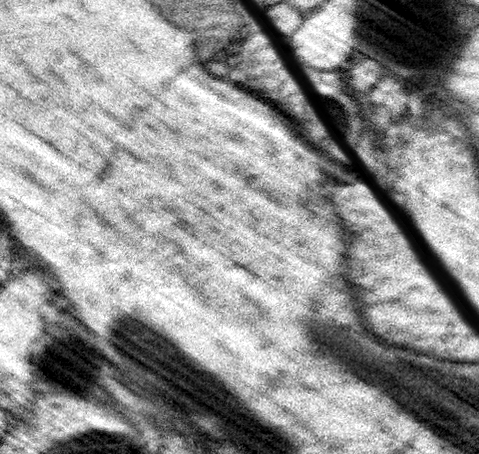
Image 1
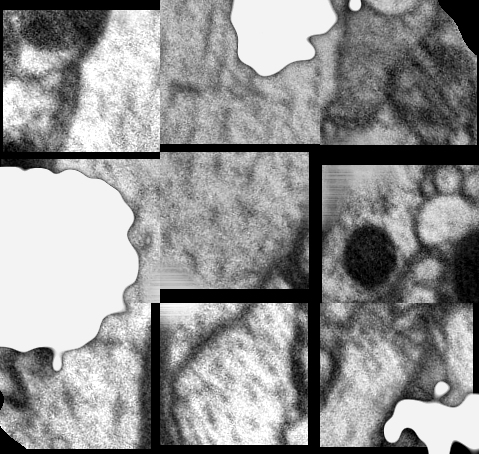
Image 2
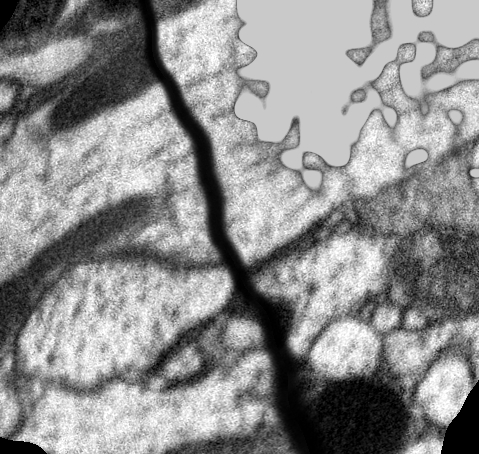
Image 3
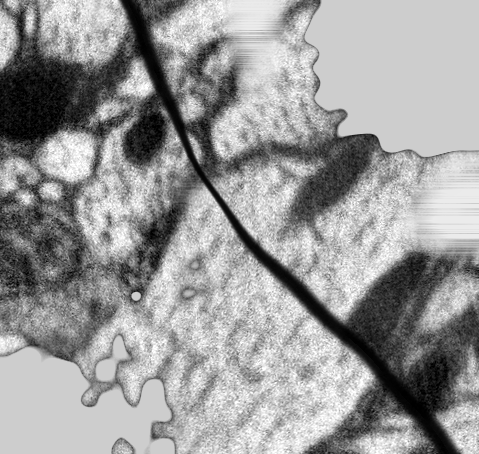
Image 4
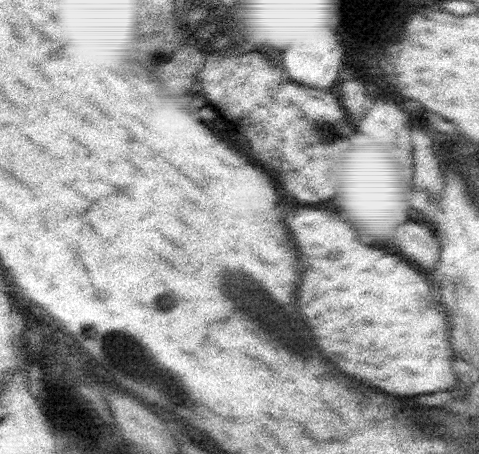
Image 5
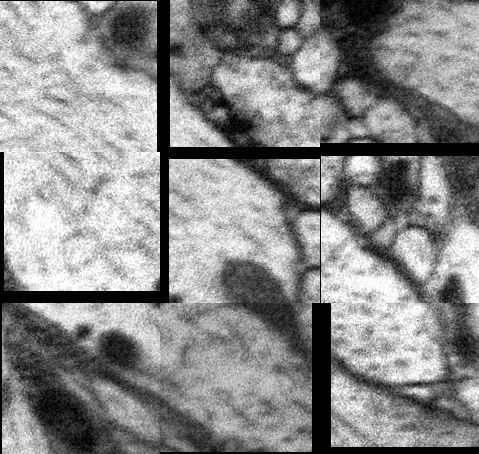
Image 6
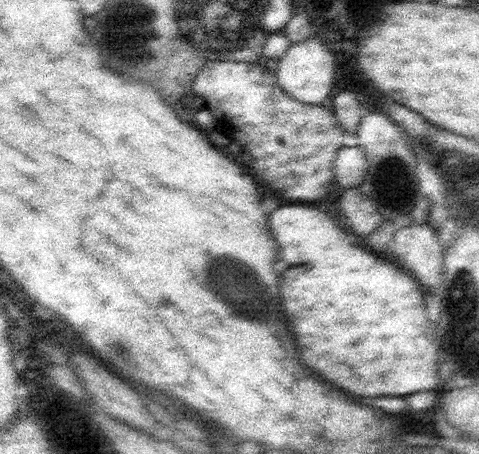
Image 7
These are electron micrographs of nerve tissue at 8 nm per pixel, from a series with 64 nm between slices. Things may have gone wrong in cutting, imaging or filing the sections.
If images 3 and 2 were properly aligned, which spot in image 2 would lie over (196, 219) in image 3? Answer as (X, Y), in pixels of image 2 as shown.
(208, 268)

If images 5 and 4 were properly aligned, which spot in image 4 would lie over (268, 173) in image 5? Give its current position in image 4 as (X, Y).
(193, 192)

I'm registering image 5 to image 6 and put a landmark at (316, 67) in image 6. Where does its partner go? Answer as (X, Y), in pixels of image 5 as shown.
(305, 67)

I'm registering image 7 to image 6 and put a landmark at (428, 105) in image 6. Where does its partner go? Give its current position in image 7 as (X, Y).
(422, 117)

